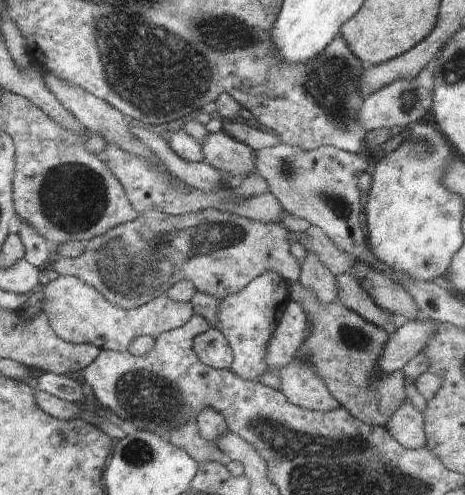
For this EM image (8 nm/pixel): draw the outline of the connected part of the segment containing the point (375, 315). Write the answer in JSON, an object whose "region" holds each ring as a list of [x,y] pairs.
{"region":[[[352,272],[340,274],[339,297],[349,309],[361,315],[365,320],[386,329],[391,334],[396,327],[393,324],[393,314],[387,312],[372,299],[367,288],[360,283],[359,279]]]}

